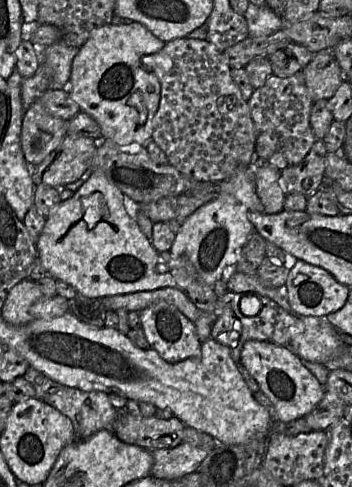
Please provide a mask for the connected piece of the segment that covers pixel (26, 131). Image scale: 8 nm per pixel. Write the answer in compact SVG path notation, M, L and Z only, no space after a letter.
M36 100L23 115L21 146L25 160L34 166L41 164L66 134L66 121L49 114Z

